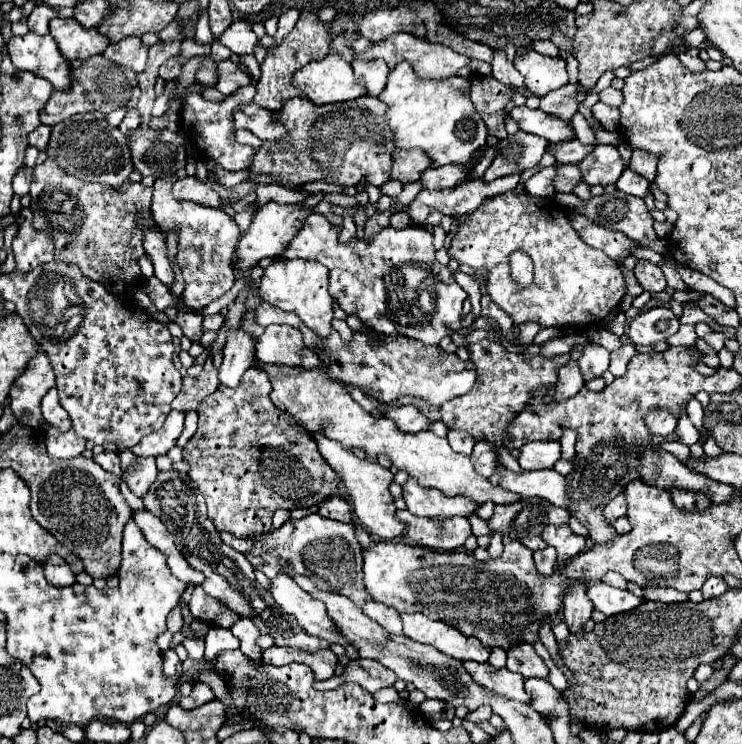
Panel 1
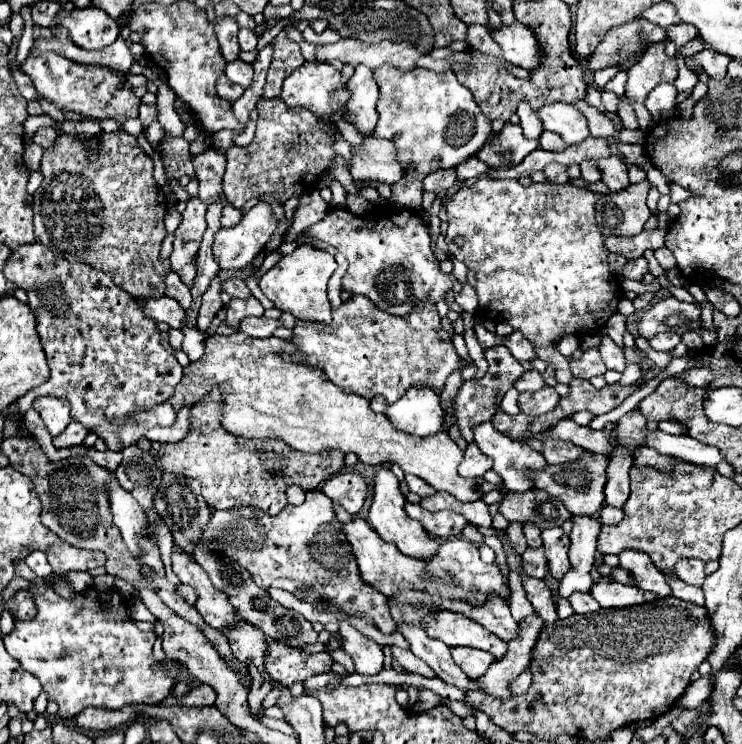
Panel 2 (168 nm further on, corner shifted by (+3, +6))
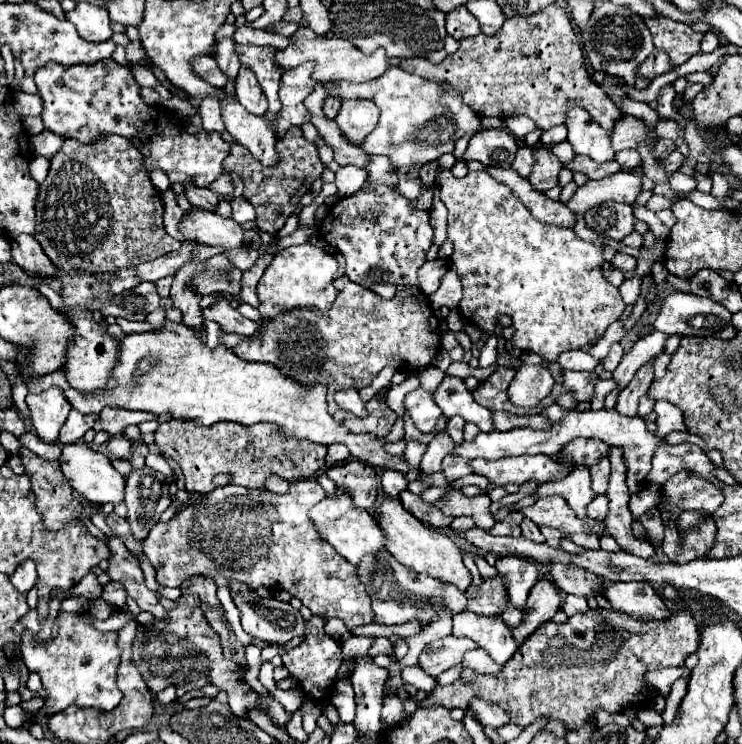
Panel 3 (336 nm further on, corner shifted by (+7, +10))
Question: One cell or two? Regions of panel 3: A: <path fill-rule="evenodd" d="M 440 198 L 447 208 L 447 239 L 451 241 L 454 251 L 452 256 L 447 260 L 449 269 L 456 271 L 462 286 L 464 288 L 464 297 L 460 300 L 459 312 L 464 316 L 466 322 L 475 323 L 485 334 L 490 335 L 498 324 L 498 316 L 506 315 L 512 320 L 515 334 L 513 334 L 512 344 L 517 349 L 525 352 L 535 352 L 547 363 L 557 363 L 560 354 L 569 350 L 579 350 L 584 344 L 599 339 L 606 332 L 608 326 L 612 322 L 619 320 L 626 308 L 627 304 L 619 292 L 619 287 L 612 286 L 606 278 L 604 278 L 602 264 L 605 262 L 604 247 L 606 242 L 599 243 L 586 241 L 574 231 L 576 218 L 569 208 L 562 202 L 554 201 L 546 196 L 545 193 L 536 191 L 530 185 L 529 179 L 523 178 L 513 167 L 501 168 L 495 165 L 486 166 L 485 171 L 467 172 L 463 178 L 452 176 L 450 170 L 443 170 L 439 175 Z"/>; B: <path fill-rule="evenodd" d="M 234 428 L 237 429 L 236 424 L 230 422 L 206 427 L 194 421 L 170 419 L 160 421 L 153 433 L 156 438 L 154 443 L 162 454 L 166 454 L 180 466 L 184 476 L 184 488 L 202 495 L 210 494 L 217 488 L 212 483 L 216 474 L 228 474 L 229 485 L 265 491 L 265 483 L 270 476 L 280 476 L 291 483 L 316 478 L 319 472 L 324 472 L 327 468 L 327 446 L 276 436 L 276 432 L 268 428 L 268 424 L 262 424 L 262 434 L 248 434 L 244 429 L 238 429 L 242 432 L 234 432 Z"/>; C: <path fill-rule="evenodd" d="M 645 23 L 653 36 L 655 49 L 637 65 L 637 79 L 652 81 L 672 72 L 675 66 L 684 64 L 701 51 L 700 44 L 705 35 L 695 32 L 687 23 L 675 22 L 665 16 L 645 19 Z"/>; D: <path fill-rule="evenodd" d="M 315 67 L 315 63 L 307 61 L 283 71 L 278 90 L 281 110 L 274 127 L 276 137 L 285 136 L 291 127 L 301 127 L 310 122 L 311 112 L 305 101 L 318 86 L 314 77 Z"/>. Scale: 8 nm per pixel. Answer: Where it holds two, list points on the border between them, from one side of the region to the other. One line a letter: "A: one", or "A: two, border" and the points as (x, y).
A: two, border (485, 170), (489, 175), (505, 183), (537, 220), (572, 227)
B: one
C: two, border (655, 49), (663, 49), (675, 65)
D: one

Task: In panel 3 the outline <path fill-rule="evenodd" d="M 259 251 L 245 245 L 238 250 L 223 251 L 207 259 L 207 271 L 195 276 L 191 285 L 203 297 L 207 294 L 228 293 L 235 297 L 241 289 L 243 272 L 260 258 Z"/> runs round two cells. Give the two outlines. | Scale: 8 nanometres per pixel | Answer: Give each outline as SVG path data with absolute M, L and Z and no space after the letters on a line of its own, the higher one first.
M244 245L238 248L238 250L223 251L222 254L227 256L230 262L232 262L241 272L245 272L256 264L256 260L260 258L258 252L258 250L248 248Z
M220 253L207 259L207 271L196 275L191 285L202 297L217 292L235 297L240 292L242 276L243 272Z

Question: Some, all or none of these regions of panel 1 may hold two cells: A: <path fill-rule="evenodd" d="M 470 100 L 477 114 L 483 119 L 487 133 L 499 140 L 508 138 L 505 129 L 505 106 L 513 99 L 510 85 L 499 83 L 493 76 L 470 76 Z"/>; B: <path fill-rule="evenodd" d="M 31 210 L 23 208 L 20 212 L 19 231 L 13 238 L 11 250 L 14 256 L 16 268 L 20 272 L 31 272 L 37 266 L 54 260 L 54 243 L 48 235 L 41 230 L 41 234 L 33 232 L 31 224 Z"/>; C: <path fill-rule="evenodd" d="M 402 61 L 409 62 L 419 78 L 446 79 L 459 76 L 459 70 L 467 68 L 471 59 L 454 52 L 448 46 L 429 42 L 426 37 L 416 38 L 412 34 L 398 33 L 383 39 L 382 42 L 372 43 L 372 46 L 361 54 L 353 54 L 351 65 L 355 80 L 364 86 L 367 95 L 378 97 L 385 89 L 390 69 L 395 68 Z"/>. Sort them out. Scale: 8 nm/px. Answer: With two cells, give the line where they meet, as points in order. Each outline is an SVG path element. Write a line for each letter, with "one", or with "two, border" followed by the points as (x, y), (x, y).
A: one
B: one
C: two, border (360, 54), (364, 59), (381, 58), (389, 69)

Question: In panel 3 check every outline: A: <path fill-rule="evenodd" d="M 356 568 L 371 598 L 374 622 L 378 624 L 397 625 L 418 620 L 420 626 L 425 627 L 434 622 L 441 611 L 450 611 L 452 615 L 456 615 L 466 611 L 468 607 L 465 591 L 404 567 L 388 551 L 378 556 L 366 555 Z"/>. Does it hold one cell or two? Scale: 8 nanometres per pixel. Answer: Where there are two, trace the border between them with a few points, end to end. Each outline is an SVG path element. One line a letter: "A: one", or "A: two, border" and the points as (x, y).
A: one

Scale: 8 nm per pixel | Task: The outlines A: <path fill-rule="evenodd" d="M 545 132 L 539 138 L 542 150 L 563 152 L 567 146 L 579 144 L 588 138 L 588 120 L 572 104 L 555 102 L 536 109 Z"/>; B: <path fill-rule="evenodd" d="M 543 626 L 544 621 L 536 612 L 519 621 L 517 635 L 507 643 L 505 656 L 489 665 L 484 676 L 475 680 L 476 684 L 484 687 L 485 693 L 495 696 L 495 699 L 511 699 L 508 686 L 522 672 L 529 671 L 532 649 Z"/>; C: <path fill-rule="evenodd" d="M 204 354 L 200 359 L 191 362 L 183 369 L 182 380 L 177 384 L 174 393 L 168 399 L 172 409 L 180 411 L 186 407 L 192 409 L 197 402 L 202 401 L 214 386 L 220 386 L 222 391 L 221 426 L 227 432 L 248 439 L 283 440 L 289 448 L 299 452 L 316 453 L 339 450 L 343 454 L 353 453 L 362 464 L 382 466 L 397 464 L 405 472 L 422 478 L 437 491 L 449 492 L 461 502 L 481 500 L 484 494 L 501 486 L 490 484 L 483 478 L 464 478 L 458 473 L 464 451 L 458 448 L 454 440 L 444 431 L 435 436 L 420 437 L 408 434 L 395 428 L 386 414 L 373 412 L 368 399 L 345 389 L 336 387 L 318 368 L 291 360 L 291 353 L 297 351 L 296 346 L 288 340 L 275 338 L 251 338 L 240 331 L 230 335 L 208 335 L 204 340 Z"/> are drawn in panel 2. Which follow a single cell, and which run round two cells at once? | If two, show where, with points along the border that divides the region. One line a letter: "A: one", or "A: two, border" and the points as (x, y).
A: two, border (545, 131), (547, 129), (554, 131), (567, 145)
B: one
C: one

